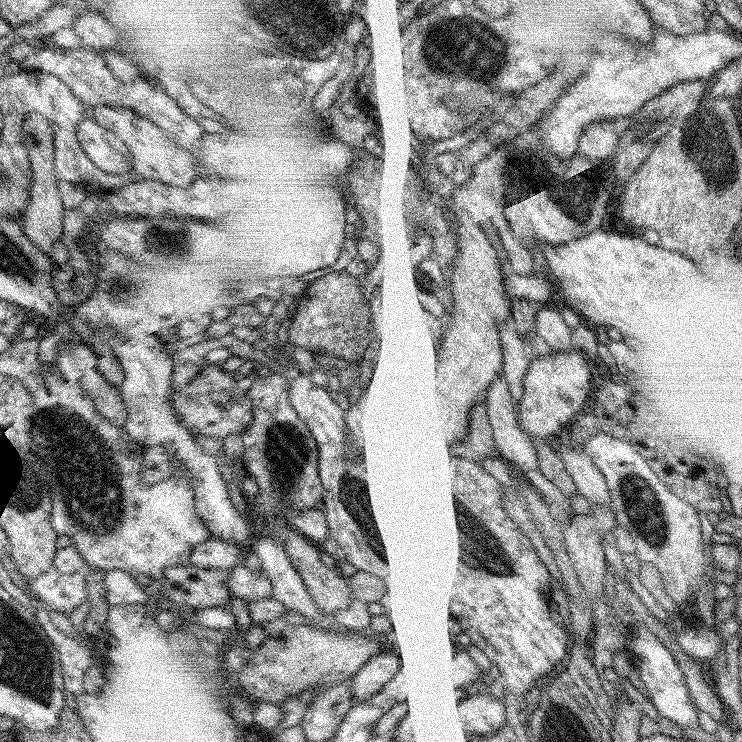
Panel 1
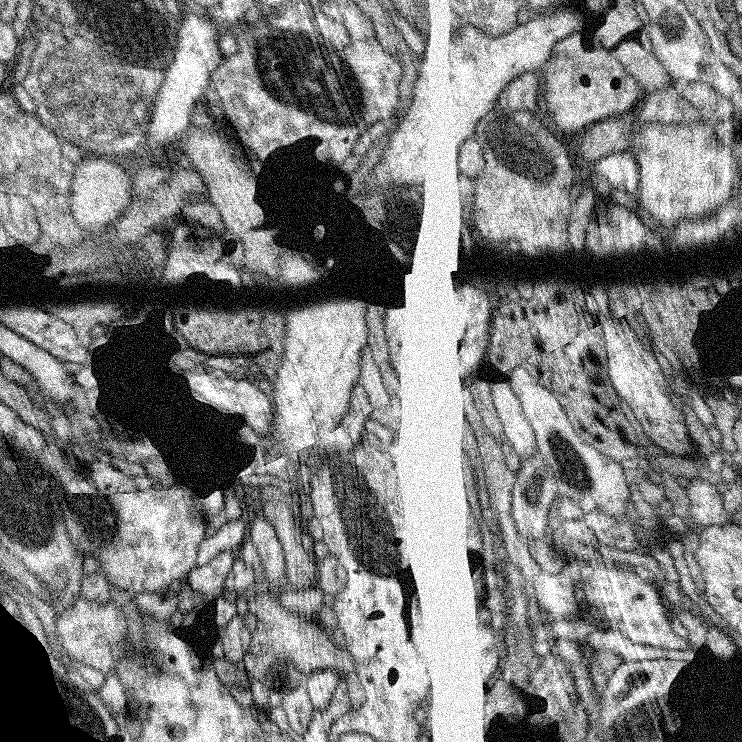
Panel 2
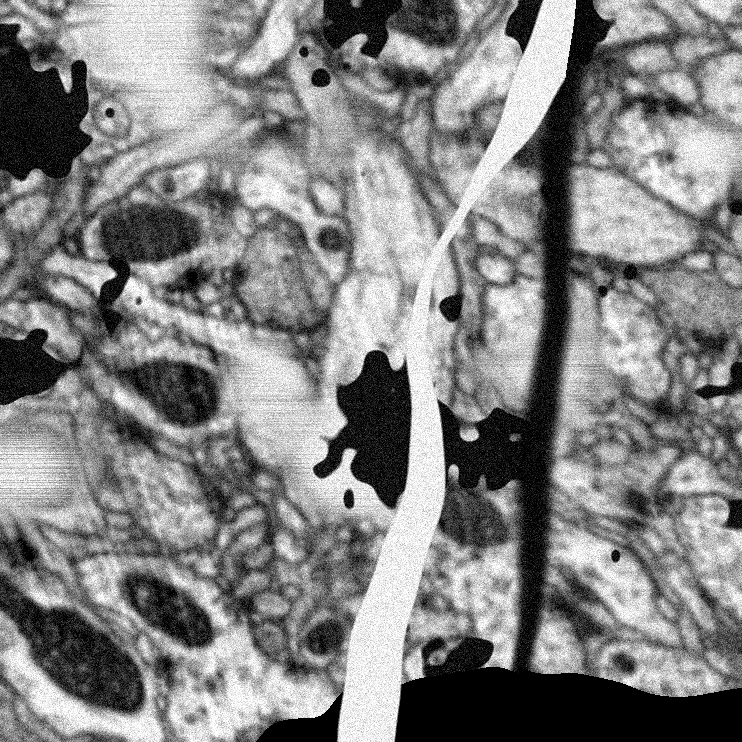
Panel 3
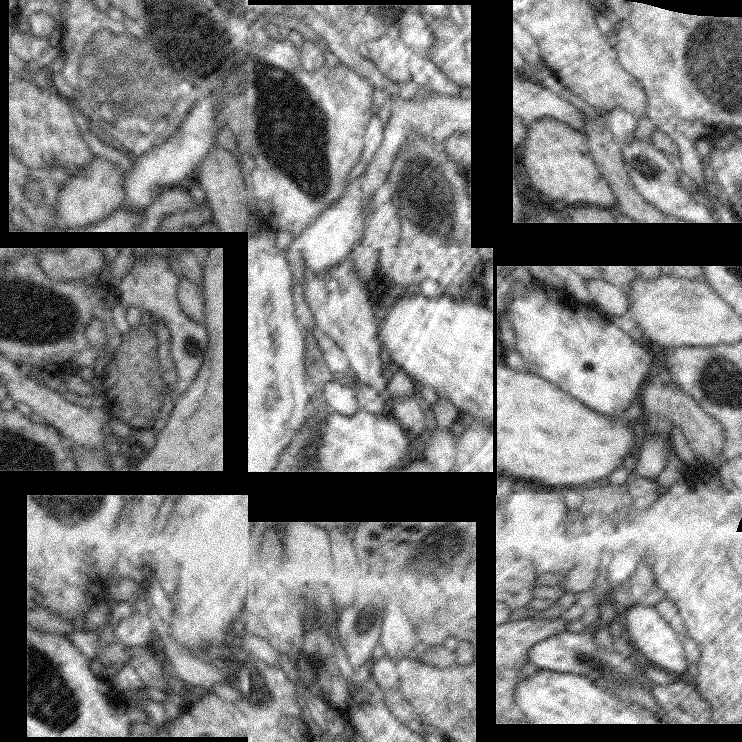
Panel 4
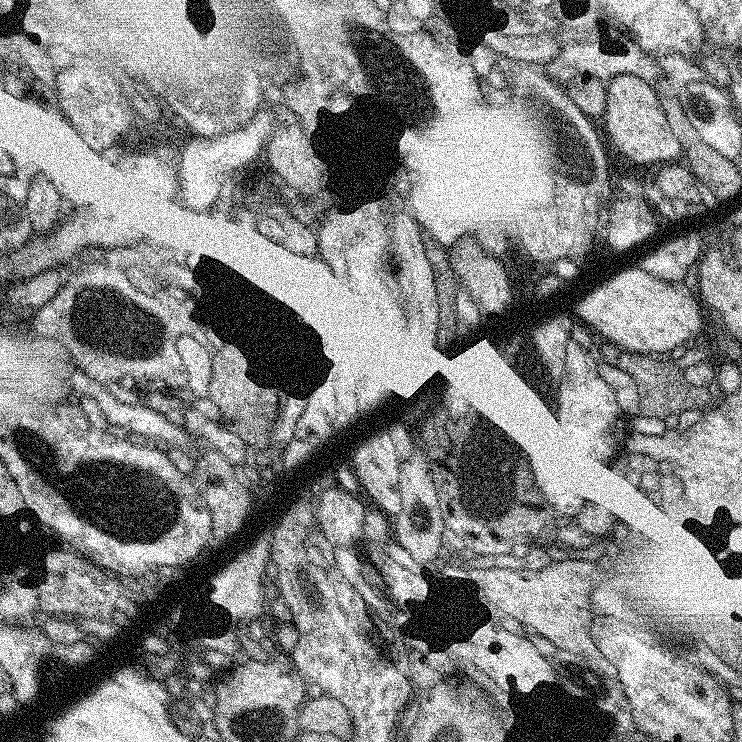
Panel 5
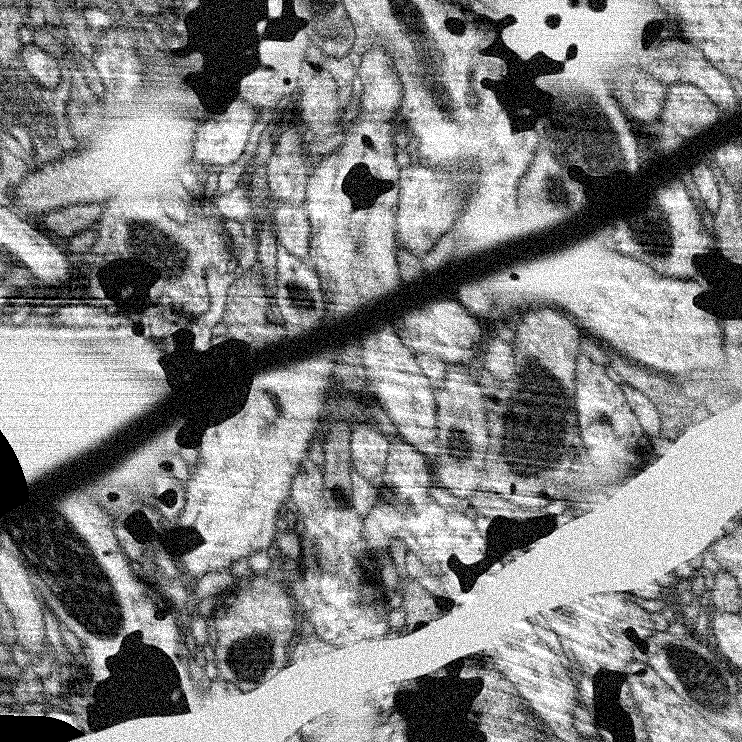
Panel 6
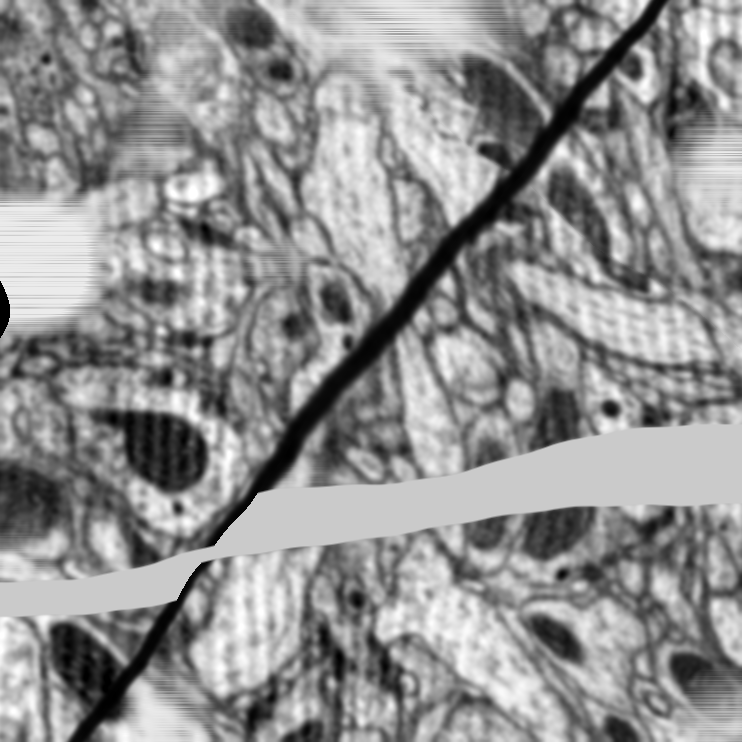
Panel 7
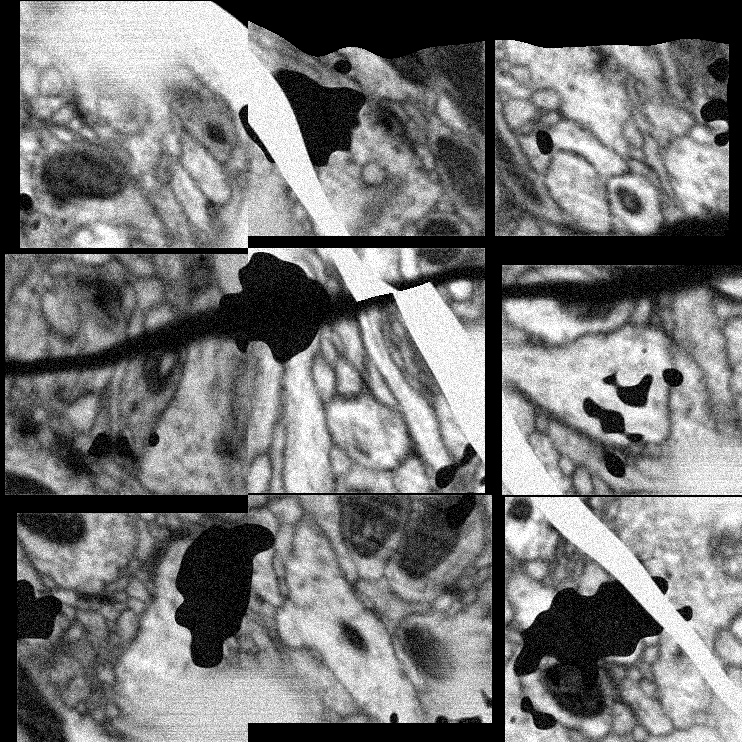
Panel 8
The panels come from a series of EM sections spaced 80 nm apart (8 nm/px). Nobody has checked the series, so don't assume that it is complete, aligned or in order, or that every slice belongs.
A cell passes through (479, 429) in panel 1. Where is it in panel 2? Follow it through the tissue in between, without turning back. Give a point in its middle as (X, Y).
(391, 411)

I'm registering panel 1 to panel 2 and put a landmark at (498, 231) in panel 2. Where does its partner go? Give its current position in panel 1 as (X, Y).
(636, 217)

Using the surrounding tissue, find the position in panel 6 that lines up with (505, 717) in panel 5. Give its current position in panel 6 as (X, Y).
(521, 720)

